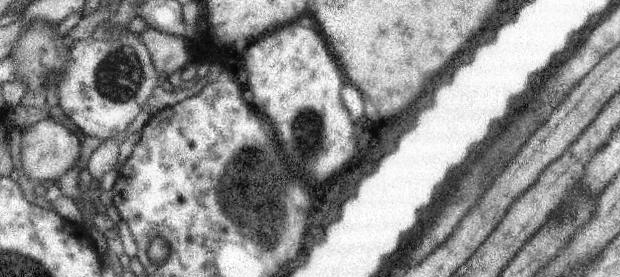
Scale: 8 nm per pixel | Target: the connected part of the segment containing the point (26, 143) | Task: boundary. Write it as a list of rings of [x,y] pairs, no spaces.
[[[45,118],[34,122],[29,128],[20,130],[20,133],[19,166],[29,181],[43,183],[45,180],[56,180],[77,163],[79,150],[81,150],[79,140],[66,127],[53,122],[53,119]]]

